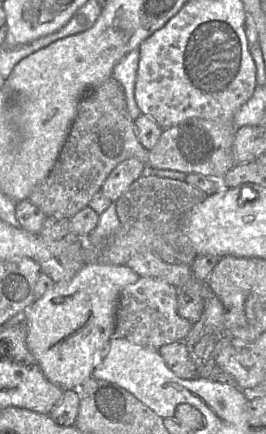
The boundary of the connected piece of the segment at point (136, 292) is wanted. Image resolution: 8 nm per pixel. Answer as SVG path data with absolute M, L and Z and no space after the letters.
M140 277L121 291L113 337L124 338L133 344L159 350L164 345L184 341L192 325L177 312L175 286L161 279Z

